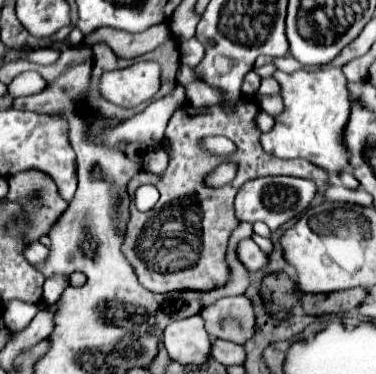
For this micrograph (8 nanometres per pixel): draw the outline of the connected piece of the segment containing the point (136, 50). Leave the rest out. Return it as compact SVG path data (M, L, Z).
M157 24L141 34L127 34L123 30L101 28L89 36L85 36L83 44L96 44L103 41L112 41L112 50L122 59L135 59L171 40L171 32L167 24Z

